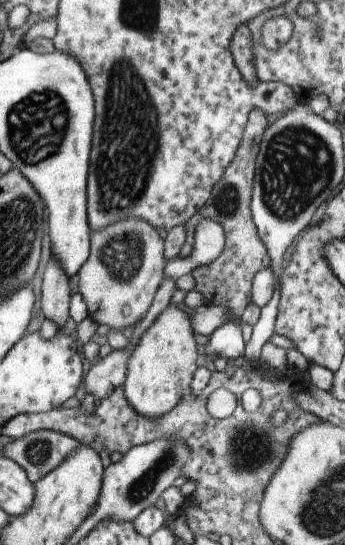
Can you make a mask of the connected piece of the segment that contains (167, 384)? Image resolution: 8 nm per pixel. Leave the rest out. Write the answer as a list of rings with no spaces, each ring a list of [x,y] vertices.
[[[167,303],[156,315],[153,323],[142,331],[126,359],[126,374],[121,385],[123,395],[129,405],[136,412],[139,412],[139,415],[147,416],[148,418],[156,418],[163,415],[172,407],[175,407],[175,404],[182,398],[183,394],[190,391],[190,381],[197,367],[197,363],[195,363],[195,359],[197,359],[195,345],[190,318],[186,312],[181,310],[180,306]]]

